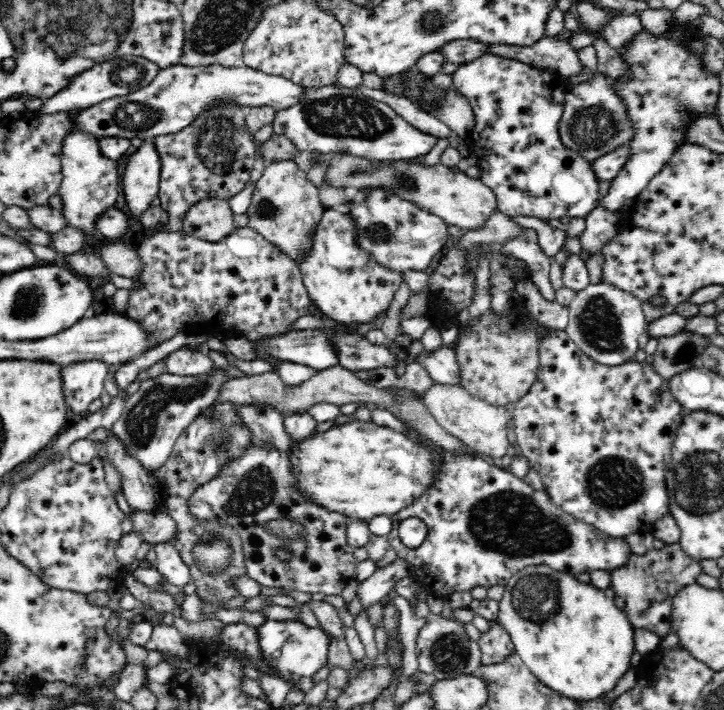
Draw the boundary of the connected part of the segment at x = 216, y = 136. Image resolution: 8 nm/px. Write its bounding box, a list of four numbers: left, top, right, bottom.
[140,104,257,236]

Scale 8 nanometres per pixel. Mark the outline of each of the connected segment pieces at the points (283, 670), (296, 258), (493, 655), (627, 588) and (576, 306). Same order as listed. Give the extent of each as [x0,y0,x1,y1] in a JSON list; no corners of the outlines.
[[259,619,329,692],[244,160,326,265],[479,622,515,666],[610,543,701,639],[564,282,647,366]]

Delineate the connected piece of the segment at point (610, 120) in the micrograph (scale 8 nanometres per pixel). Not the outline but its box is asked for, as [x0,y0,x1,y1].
[558,73,633,162]

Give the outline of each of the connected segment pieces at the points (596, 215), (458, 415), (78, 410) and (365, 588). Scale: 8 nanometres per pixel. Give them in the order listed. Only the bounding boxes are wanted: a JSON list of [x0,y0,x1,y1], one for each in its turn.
[[579,196,625,256],[420,383,511,458],[61,360,108,418],[356,558,409,608]]

